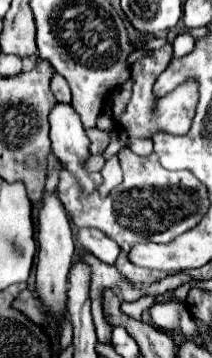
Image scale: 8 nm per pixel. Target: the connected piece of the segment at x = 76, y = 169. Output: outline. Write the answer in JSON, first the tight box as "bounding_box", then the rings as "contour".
{"bounding_box":[49,104,97,194],"contour":[[[57,104],[49,114],[49,122],[51,122],[51,134],[49,134],[51,152],[55,154],[59,164],[77,178],[83,194],[91,194],[93,190],[97,190],[97,184],[85,170],[91,152],[89,152],[89,138],[77,112],[73,110],[73,106]]]}

